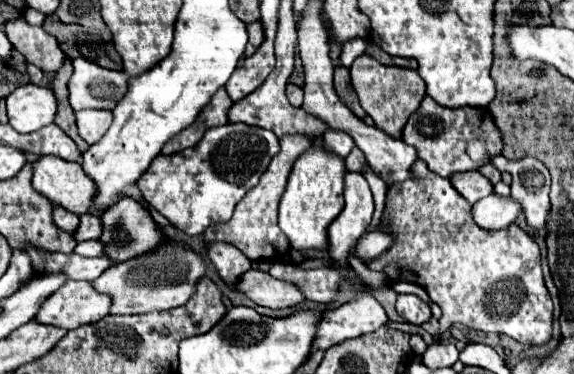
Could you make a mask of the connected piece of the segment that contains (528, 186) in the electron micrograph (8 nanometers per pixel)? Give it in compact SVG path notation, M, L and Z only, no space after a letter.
M494 155L490 163L498 171L508 171L512 175L512 199L522 203L526 221L534 229L546 229L546 219L550 217L550 173L548 169L532 159L508 161L502 155Z

